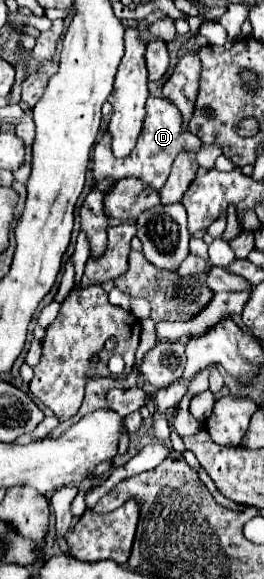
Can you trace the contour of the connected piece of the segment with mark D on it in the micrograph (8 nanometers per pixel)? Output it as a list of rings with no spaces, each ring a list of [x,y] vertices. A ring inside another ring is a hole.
[[[148,97],[144,125],[142,125],[142,131],[136,139],[132,153],[128,157],[116,159],[112,155],[112,135],[110,135],[110,131],[106,131],[102,135],[102,139],[96,143],[94,153],[92,153],[92,175],[96,181],[106,181],[106,179],[120,181],[126,177],[136,177],[142,181],[144,187],[158,191],[166,183],[170,165],[176,159],[176,155],[182,151],[198,153],[200,147],[202,147],[202,141],[188,127],[184,127],[184,117],[172,101],[168,101],[164,97]]]

